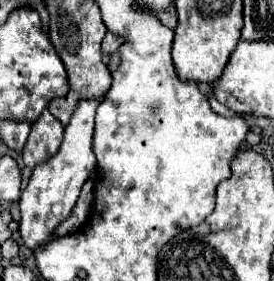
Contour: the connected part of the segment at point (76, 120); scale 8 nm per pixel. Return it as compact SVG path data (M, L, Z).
M104 97L80 101L76 105L76 111L70 117L70 123L64 129L64 139L62 139L58 153L52 155L52 159L46 159L44 163L32 169L32 177L20 197L20 211L22 211L20 233L22 233L24 245L30 251L34 251L44 241L52 239L52 231L70 215L70 211L74 209L78 201L84 181L96 169L96 157L92 151L92 135L94 135L96 107L102 101Z

